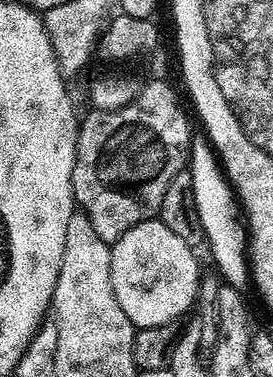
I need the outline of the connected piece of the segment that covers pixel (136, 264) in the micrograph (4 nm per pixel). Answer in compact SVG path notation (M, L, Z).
M158 220L142 222L125 235L127 259L123 262L121 282L121 312L137 328L160 326L179 320L187 309L196 305L199 297L201 270L195 259L196 251L181 236L169 232Z

